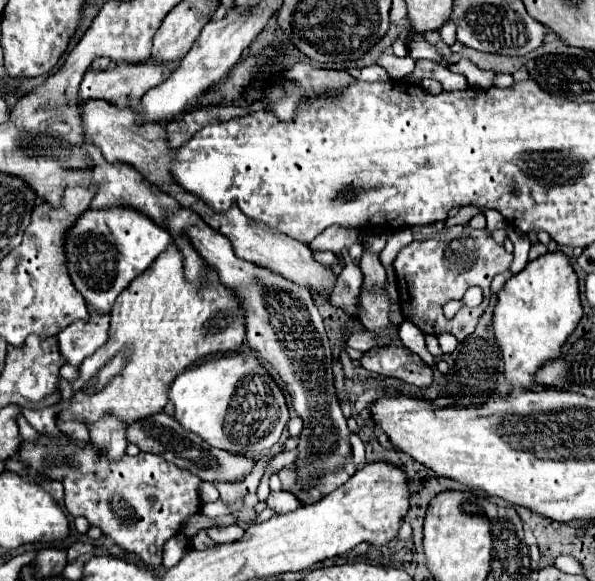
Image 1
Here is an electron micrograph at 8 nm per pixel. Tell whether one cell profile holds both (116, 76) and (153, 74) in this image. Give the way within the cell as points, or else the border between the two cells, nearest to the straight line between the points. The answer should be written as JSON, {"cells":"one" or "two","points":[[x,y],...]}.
{"cells":"one","points":[[134,73]]}

